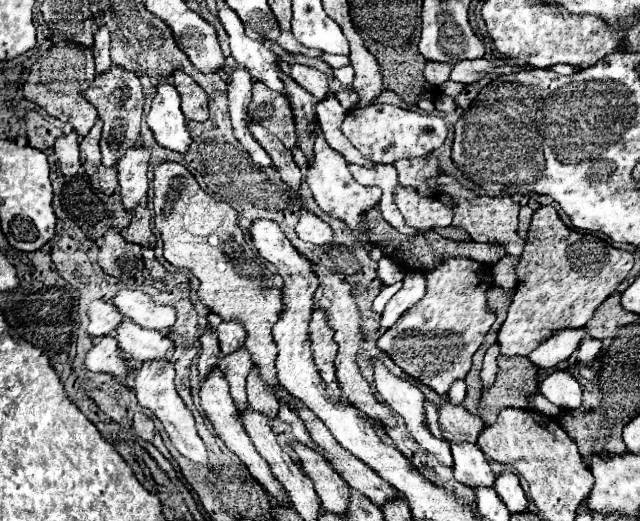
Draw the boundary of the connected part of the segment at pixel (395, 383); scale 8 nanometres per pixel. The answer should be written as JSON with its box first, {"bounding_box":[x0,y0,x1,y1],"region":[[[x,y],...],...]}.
{"bounding_box":[372,360,450,466],"region":[[[372,360],[374,366],[374,384],[382,400],[404,418],[408,432],[416,438],[416,442],[434,454],[444,466],[448,466],[448,452],[450,444],[446,440],[436,440],[430,430],[426,428],[424,418],[424,394],[414,388],[408,380],[396,378],[380,360]]]}

